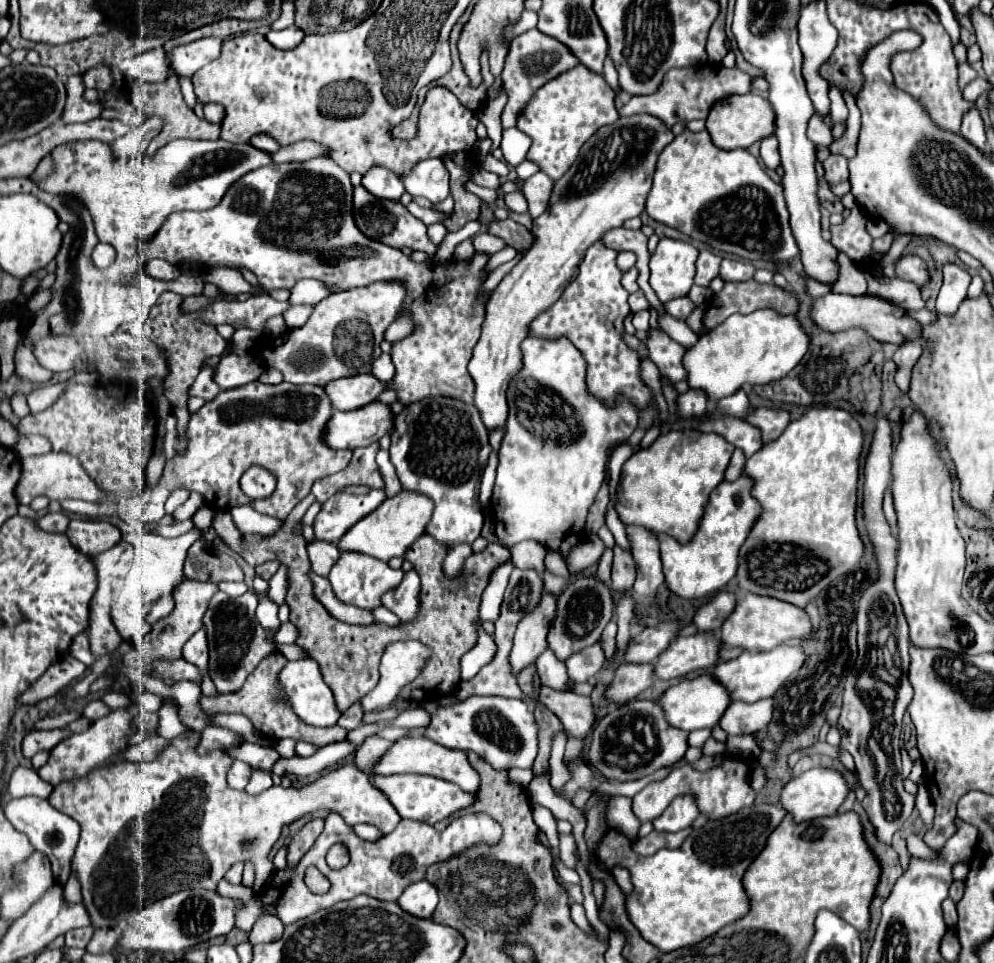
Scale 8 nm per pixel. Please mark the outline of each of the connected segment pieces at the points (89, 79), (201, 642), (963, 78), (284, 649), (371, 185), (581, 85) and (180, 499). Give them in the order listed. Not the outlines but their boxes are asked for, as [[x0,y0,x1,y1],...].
[[83,65,114,91],[183,629,209,669],[958,63,977,91],[277,643,307,661],[361,169,405,201],[517,65,617,181],[165,489,189,515]]

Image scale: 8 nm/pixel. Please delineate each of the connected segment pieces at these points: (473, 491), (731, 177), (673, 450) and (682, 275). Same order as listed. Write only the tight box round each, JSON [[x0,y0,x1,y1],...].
[[389,397,489,547],[645,129,799,261],[617,431,733,543],[649,237,699,303]]

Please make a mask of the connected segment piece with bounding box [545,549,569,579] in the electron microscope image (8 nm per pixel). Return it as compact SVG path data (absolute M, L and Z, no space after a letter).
M545 549L545 551L547 551L547 555L545 555L545 567L547 567L551 573L563 575L563 577L567 579L569 573L567 573L567 565L565 565L565 561L561 561L561 555L555 553L555 551L549 551L549 549Z

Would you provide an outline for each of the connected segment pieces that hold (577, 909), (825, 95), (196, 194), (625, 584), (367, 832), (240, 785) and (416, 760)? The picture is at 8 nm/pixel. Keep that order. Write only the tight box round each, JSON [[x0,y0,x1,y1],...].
[[571,903,593,935],[799,1,837,117],[39,139,273,307],[611,545,635,591],[353,825,383,841],[227,761,251,789],[375,737,481,793]]

